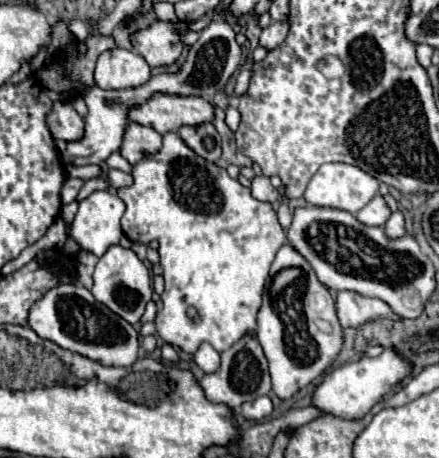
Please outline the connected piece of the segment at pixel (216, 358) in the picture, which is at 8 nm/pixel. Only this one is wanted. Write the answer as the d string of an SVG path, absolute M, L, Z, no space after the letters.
M200 344L200 348L194 352L194 362L204 372L216 372L220 368L220 354L210 344Z

